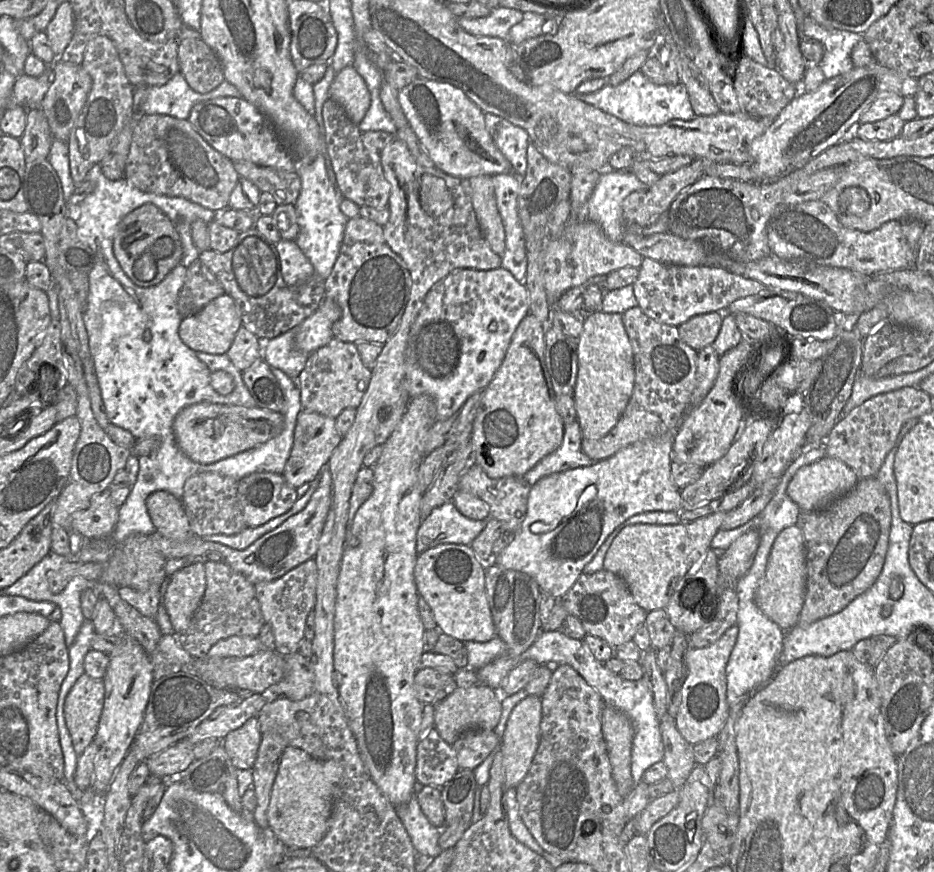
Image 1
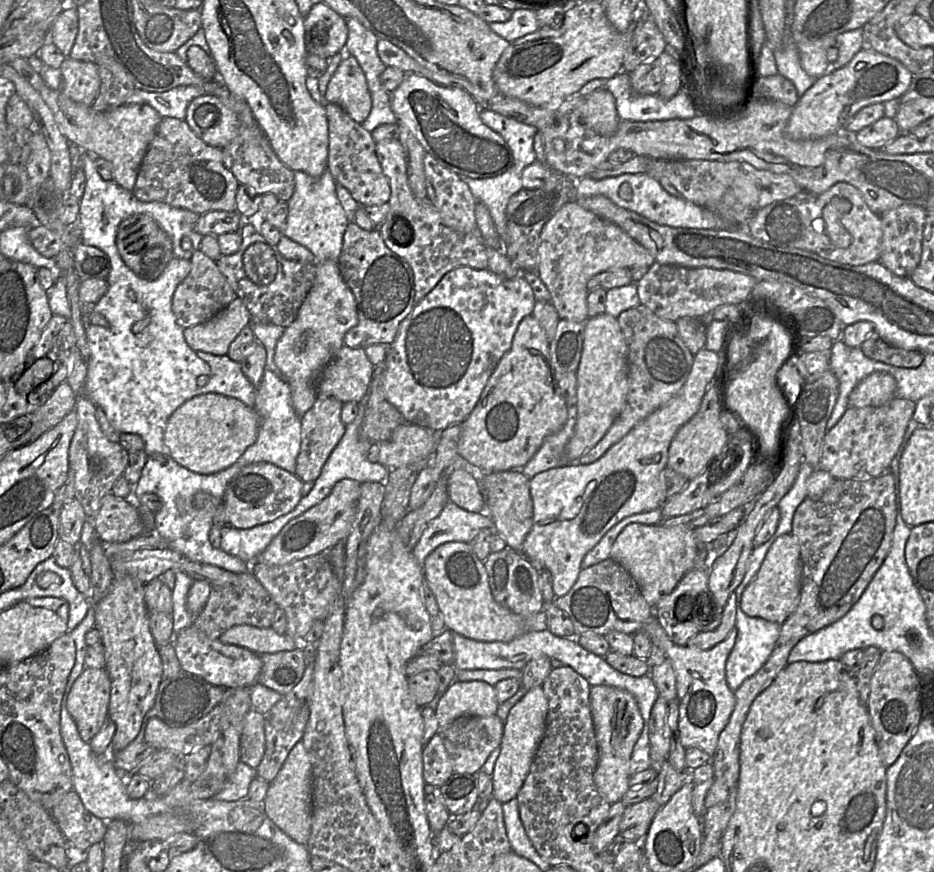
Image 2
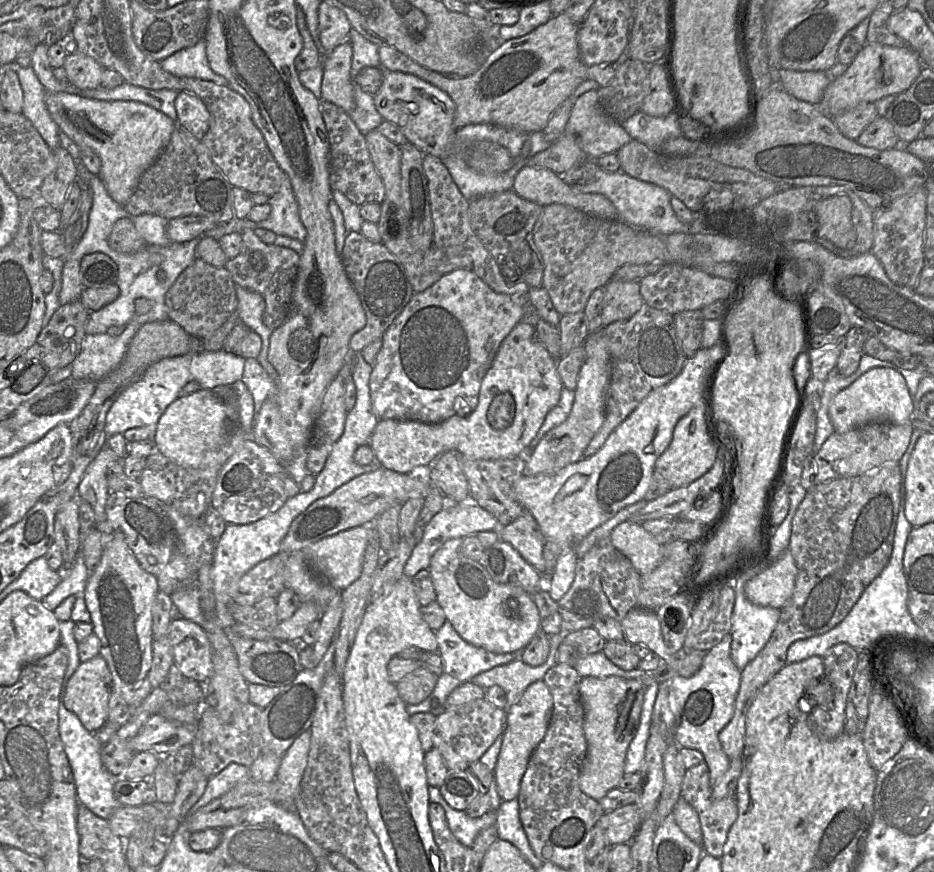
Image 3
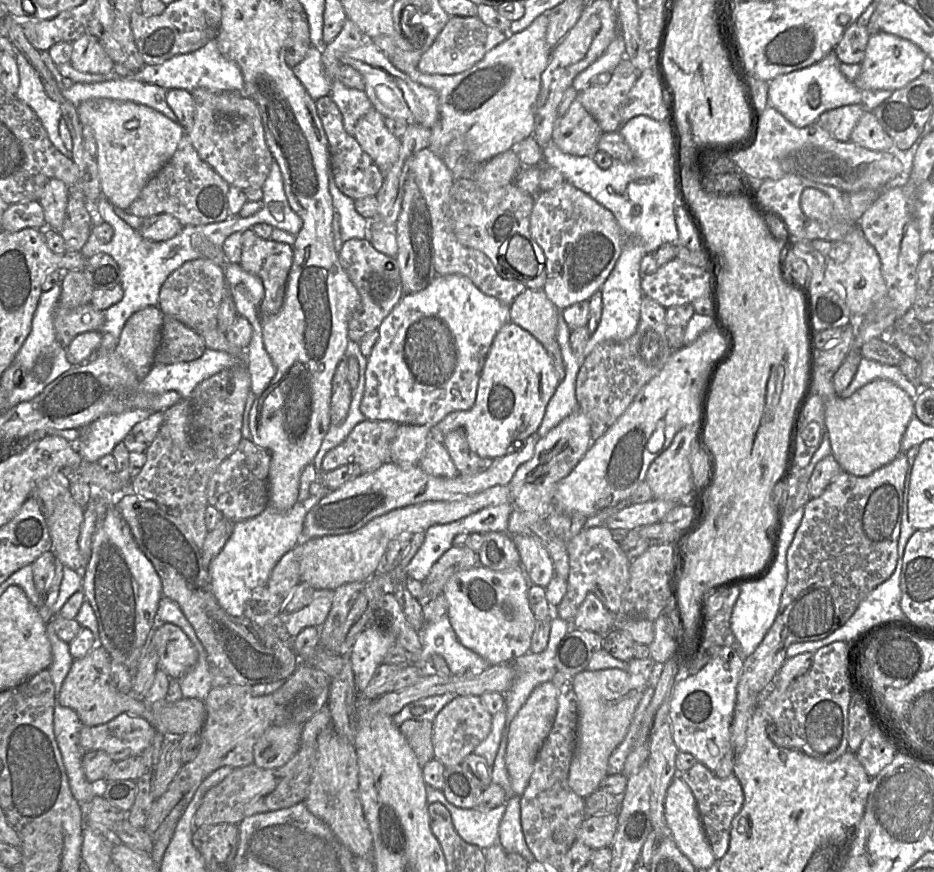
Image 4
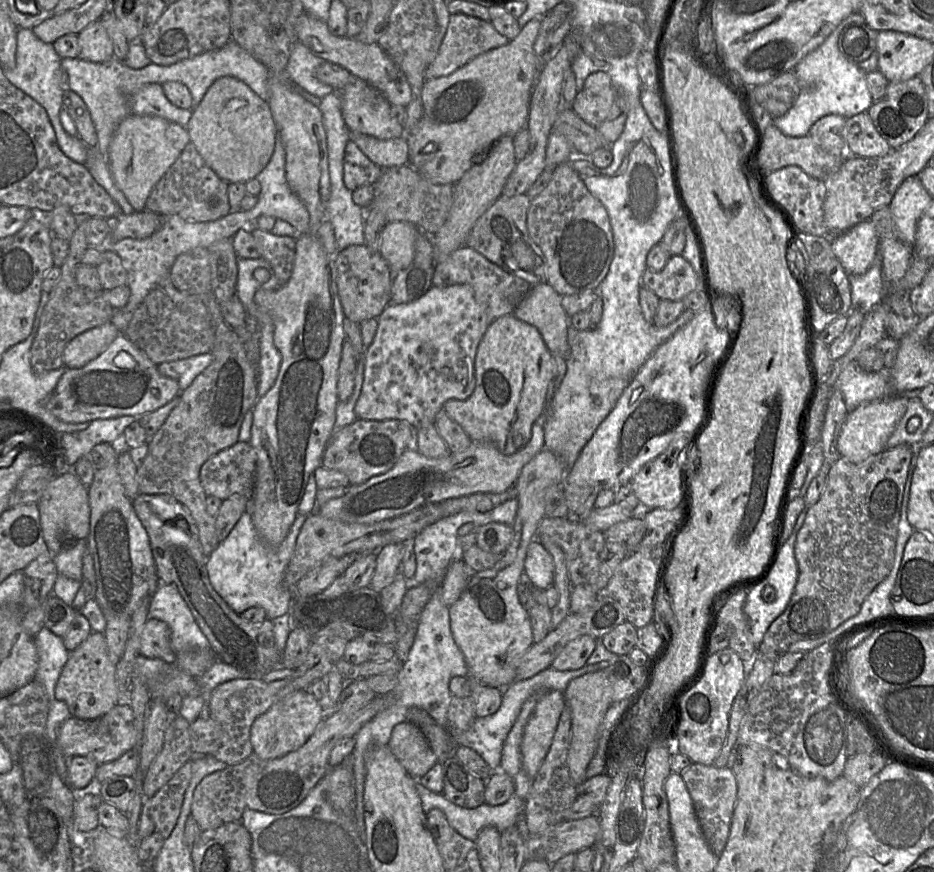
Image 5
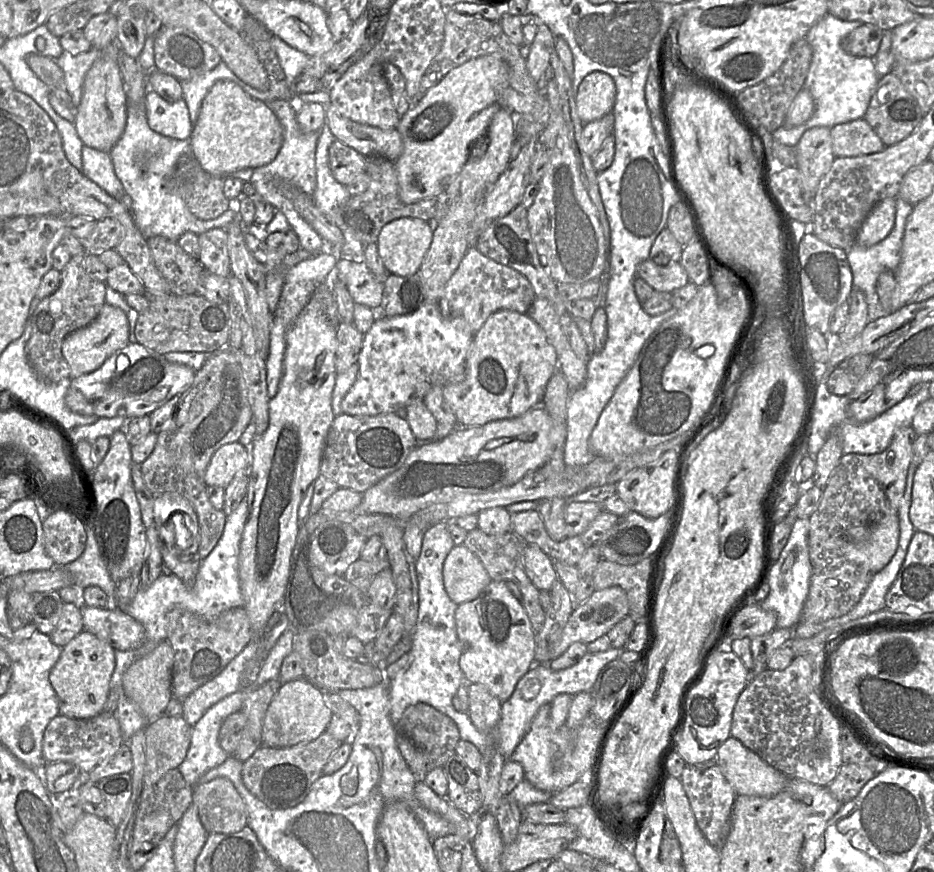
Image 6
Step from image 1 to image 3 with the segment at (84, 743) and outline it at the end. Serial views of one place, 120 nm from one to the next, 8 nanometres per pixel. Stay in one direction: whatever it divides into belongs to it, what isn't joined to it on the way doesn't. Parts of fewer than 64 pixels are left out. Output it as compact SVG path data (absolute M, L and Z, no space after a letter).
M98 655L81 662L68 681L65 707L76 714L83 726L95 733L106 722L113 691L112 675L105 659Z

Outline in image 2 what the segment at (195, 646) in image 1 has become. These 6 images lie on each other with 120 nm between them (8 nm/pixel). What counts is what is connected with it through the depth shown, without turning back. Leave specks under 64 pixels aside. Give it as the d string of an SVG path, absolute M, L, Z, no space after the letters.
M251 571L238 575L233 586L212 586L210 597L193 625L210 639L218 639L224 632L237 625L258 628L271 627L277 604Z

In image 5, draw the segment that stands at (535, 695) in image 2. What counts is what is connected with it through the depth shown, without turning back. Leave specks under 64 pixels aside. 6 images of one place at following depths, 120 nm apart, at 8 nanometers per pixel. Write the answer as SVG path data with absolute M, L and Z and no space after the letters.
M547 691L537 701L524 727L520 752L523 769L529 778L536 776L550 748L565 705L563 691Z

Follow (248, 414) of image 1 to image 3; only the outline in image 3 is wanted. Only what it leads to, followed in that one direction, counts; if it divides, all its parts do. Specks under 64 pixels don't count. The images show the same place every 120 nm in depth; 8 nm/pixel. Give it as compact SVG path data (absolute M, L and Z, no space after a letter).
M202 389L177 398L166 408L157 422L154 446L183 467L223 466L234 453L230 435L236 430L241 430L238 411L229 408L212 390Z

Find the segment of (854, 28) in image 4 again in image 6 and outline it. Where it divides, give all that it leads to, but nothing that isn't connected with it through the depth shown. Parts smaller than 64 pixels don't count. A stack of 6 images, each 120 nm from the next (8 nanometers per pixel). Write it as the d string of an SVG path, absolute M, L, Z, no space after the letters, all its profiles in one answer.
M861 24L841 42L842 48L850 55L874 58L879 51L884 30L873 24Z

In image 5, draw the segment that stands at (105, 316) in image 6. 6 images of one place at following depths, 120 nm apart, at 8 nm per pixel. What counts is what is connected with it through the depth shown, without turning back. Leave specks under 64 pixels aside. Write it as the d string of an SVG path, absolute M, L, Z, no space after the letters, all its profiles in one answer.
M106 322L77 335L64 348L64 366L67 369L85 366L102 354L119 334L123 331L114 323Z

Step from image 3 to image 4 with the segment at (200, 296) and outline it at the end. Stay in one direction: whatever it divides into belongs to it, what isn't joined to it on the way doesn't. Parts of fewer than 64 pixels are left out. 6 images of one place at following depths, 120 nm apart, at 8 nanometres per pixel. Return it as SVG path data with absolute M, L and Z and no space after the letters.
M204 257L190 260L172 272L165 280L159 292L158 307L164 315L171 316L192 329L195 329L197 324L211 324L213 328L216 328L218 309L225 293L225 287L224 266L219 266Z

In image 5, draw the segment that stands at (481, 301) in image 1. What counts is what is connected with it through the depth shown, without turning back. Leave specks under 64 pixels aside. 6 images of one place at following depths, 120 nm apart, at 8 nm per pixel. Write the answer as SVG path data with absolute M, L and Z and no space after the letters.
M469 285L432 286L417 300L387 305L377 317L377 323L373 341L365 349L363 384L354 406L357 419L398 419L417 429L434 423L447 400L465 400L473 393L476 352L491 322Z

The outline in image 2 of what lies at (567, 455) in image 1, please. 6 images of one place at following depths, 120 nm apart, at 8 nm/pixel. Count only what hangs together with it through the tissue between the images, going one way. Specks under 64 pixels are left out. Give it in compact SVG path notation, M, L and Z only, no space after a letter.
M568 407L568 418L564 427L560 431L547 436L538 451L521 469L527 478L531 479L543 471L571 463L565 457L565 448L574 434L576 418L576 407Z

